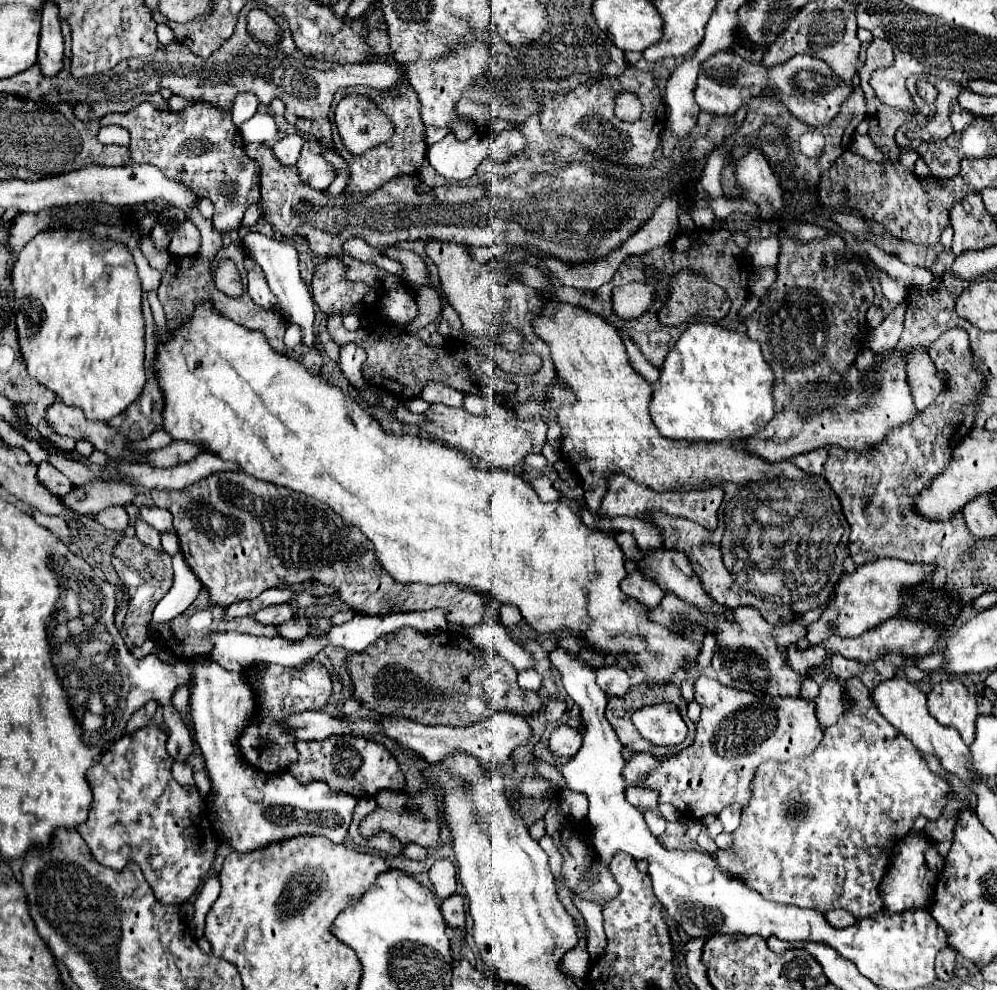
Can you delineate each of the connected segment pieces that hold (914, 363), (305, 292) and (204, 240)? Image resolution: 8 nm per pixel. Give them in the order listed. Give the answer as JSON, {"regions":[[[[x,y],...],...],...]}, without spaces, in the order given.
{"regions":[[[[915,346],[909,352],[907,374],[909,374],[909,384],[913,390],[915,406],[919,410],[925,410],[945,390],[945,384],[937,378],[935,364],[931,362],[923,346]]],[[[249,232],[243,238],[243,246],[247,250],[247,256],[251,256],[265,272],[265,278],[269,282],[271,292],[279,298],[277,310],[293,324],[303,328],[303,342],[307,346],[315,346],[315,334],[313,334],[313,320],[315,320],[315,310],[313,310],[313,298],[309,292],[309,286],[301,280],[299,276],[299,266],[297,266],[297,250],[291,244],[277,242],[273,238],[267,238],[259,232]]],[[[195,208],[189,210],[189,222],[193,222],[197,226],[197,230],[201,232],[201,248],[199,248],[199,256],[215,256],[217,250],[223,246],[223,232],[215,230],[211,220],[203,218],[201,212]]]]}

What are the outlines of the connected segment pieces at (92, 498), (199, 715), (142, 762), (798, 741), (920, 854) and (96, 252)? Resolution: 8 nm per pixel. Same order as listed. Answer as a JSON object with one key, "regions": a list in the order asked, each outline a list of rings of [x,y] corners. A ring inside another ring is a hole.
{"regions":[[[[89,482],[85,486],[73,488],[69,494],[63,496],[63,502],[79,514],[93,514],[107,506],[125,506],[131,504],[137,492],[133,486],[121,482]]],[[[203,656],[193,658],[189,664],[189,722],[211,780],[207,808],[209,818],[213,814],[211,824],[219,838],[237,852],[253,852],[265,844],[303,834],[321,834],[335,844],[343,844],[357,798],[333,792],[325,782],[299,784],[289,772],[265,774],[245,766],[237,740],[249,726],[255,710],[249,684],[239,672],[225,670]]],[[[143,726],[133,734],[125,734],[109,752],[103,754],[103,758],[93,768],[87,770],[87,782],[93,790],[93,806],[89,820],[81,824],[77,832],[83,836],[99,864],[113,870],[123,870],[125,864],[133,860],[141,866],[159,902],[181,904],[189,900],[199,882],[207,876],[219,842],[215,832],[211,834],[207,830],[207,820],[203,826],[203,800],[199,798],[197,788],[185,788],[171,776],[173,760],[165,750],[165,742],[167,734],[163,730],[155,726]]],[[[701,676],[695,682],[695,700],[701,704],[701,718],[697,722],[695,742],[679,752],[677,758],[661,760],[651,752],[633,752],[627,758],[623,768],[623,778],[629,786],[643,784],[645,788],[659,794],[659,802],[673,804],[683,818],[701,820],[709,814],[719,814],[723,806],[731,802],[747,804],[749,800],[749,782],[755,774],[755,768],[765,760],[789,760],[809,756],[819,740],[823,738],[823,728],[819,728],[819,718],[815,716],[815,702],[801,696],[755,696],[737,688],[727,688],[719,680]]],[[[911,832],[895,848],[887,868],[887,876],[883,878],[879,888],[881,890],[879,894],[887,912],[905,912],[911,908],[927,908],[927,904],[931,904],[933,884],[937,876],[925,864],[925,850],[929,846],[931,846],[931,840],[927,840],[927,836],[919,832]]],[[[57,226],[53,232],[43,232],[39,236],[35,236],[31,240],[31,244],[27,244],[21,252],[19,252],[19,260],[15,262],[13,274],[13,288],[15,288],[15,300],[13,300],[13,308],[15,308],[15,316],[17,316],[17,334],[19,334],[19,348],[27,366],[27,372],[31,378],[35,378],[39,384],[47,386],[61,402],[65,402],[67,406],[79,408],[85,412],[87,420],[91,422],[107,422],[113,416],[125,412],[141,394],[143,386],[145,386],[145,322],[143,322],[143,314],[141,314],[141,284],[139,284],[139,276],[133,264],[133,258],[129,254],[129,250],[121,244],[113,244],[107,240],[97,240],[93,238],[89,232],[77,232],[71,228],[63,228]]]]}

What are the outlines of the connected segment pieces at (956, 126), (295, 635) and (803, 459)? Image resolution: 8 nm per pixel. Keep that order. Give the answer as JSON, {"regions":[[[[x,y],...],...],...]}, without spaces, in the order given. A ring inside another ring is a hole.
{"regions":[[[[958,103],[954,104],[954,108],[950,113],[950,121],[952,123],[954,132],[963,132],[965,128],[971,125],[971,122],[974,120],[974,116],[967,112],[965,115],[965,110],[962,109]]],[[[305,616],[275,626],[279,636],[287,638],[287,640],[299,640],[299,638],[303,638],[307,634],[307,628],[309,628],[309,618],[305,618]]],[[[815,450],[815,452],[795,456],[793,464],[807,474],[823,474],[825,460],[827,460],[827,450]]]]}

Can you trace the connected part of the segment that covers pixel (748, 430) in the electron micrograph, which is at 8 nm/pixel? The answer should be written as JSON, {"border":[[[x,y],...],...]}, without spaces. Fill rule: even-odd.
{"border":[[[691,322],[679,336],[673,350],[663,362],[659,380],[651,394],[651,418],[659,432],[669,440],[685,442],[721,442],[725,438],[741,440],[755,436],[775,414],[771,396],[773,372],[765,362],[761,348],[745,332],[727,330],[709,322]]]}

